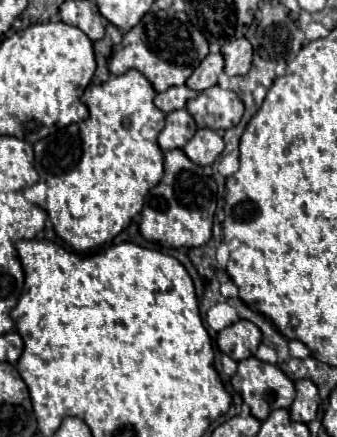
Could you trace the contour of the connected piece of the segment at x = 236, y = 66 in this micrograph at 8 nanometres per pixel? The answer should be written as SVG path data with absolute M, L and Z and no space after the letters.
M239 38L239 40L233 40L225 46L221 46L221 54L225 58L225 74L227 76L241 76L241 74L249 72L253 48L247 38Z

